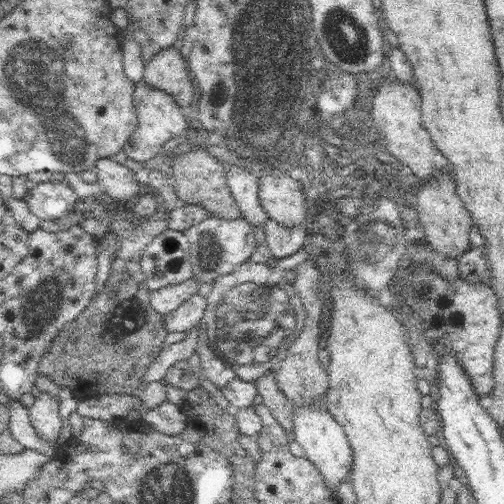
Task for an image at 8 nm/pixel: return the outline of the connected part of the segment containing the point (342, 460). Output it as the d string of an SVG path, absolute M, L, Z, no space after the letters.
M327 404L321 406L299 406L293 412L293 434L291 438L303 448L303 458L309 460L309 464L313 464L317 468L317 472L321 474L323 482L327 488L333 490L331 496L335 494L335 488L347 480L351 466L353 466L353 452L351 446L347 442L347 436L343 432L343 428L331 420L329 412L327 412Z

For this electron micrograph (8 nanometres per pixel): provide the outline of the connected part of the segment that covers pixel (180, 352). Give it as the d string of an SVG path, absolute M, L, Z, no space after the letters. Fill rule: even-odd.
M187 336L185 340L177 342L177 344L171 344L169 348L165 348L163 352L157 354L157 358L149 364L149 368L145 370L143 374L143 380L141 382L157 382L157 380L163 380L167 370L177 364L177 362L183 362L183 360L189 360L193 354L195 354L195 336Z

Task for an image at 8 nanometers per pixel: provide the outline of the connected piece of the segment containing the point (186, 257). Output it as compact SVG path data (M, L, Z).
M163 230L155 236L145 248L139 268L149 294L191 280L191 246L185 232Z

